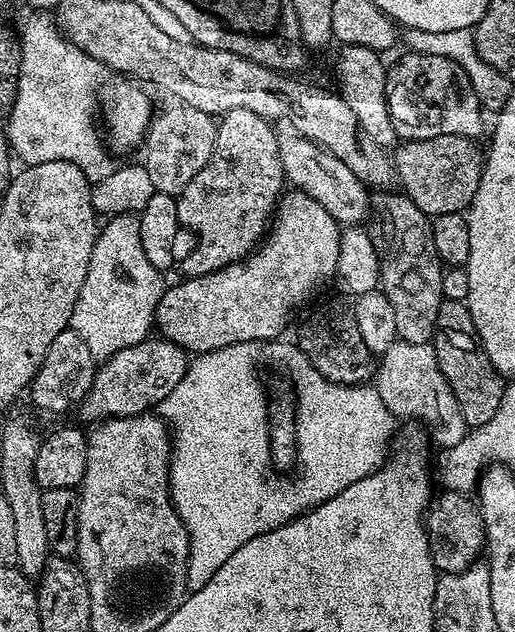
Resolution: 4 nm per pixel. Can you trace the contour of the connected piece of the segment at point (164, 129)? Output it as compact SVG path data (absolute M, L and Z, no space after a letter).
M174 104L171 110L155 117L144 139L144 165L155 191L177 196L188 188L188 180L208 164L212 148L216 148L218 122L215 115L200 112L200 108Z

